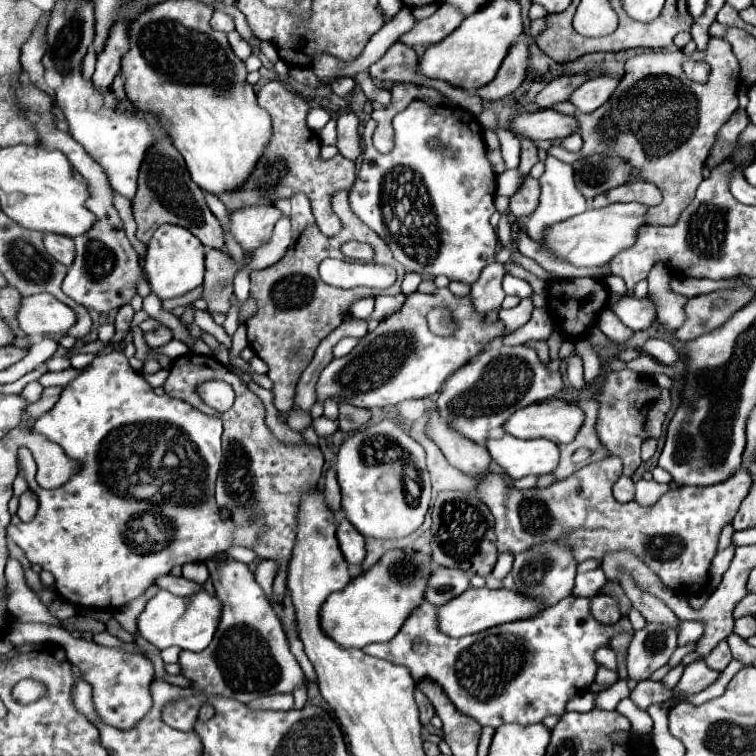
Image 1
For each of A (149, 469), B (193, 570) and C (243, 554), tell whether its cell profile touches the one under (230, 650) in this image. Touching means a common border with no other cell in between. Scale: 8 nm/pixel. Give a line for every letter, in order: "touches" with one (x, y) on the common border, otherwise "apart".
A: touches (213, 556)
B: touches (207, 568)
C: touches (235, 559)

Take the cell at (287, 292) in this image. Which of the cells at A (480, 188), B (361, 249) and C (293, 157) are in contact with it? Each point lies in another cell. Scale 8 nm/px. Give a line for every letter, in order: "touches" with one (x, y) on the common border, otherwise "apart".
A: touches (376, 233)
B: touches (359, 242)
C: touches (330, 205)

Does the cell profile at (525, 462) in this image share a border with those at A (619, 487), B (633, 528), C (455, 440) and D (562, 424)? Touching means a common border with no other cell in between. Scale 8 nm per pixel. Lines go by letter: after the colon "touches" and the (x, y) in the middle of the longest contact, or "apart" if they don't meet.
A: apart
B: touches (508, 475)
C: touches (488, 451)
D: touches (531, 438)

